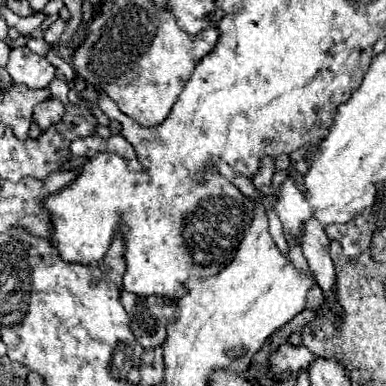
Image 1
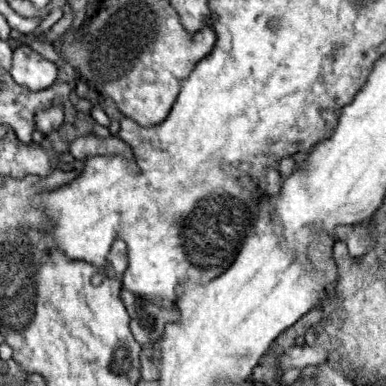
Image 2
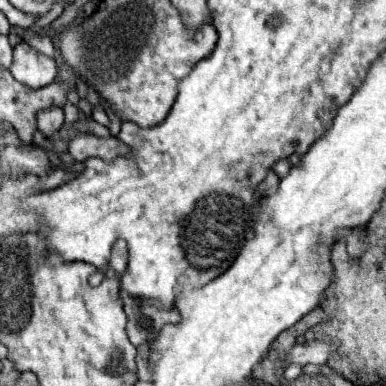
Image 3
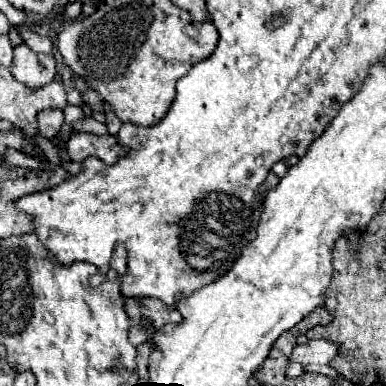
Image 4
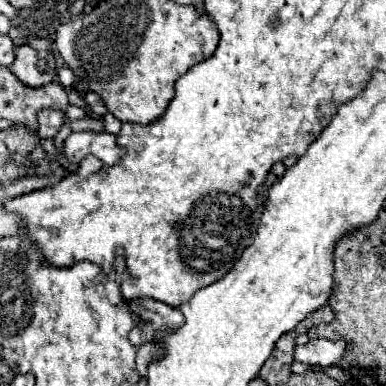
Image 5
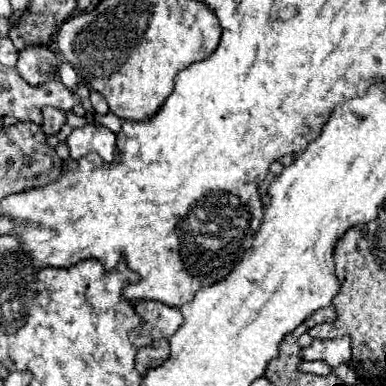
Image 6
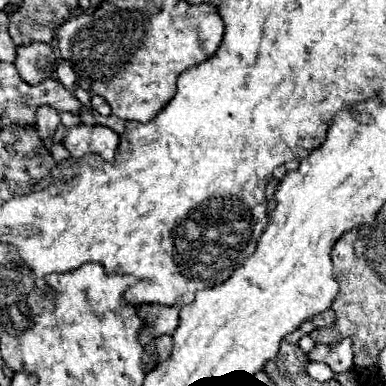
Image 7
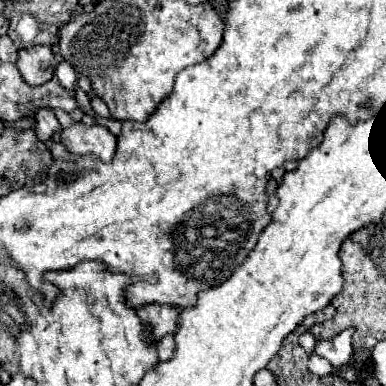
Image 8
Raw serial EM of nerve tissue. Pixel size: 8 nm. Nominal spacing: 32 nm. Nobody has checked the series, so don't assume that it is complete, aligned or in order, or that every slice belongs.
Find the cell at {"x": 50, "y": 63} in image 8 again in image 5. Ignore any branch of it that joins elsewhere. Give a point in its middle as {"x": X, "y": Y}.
{"x": 36, "y": 69}

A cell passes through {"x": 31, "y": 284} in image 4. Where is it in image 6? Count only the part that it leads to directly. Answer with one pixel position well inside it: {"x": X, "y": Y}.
{"x": 68, "y": 326}

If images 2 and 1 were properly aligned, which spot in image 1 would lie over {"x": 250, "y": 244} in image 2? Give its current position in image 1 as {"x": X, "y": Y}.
{"x": 249, "y": 242}

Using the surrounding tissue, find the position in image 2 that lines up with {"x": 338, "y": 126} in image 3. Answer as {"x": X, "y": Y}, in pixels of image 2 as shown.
{"x": 342, "y": 125}

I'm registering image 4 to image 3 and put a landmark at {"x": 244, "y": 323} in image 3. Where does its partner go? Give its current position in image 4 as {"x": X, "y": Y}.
{"x": 244, "y": 323}

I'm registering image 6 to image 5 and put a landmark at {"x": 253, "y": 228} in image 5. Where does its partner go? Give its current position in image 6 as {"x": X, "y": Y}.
{"x": 252, "y": 228}

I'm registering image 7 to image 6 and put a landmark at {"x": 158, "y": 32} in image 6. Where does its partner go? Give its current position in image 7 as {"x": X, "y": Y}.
{"x": 157, "y": 41}

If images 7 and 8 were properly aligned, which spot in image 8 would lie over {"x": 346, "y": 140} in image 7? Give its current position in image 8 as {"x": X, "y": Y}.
{"x": 342, "y": 138}

